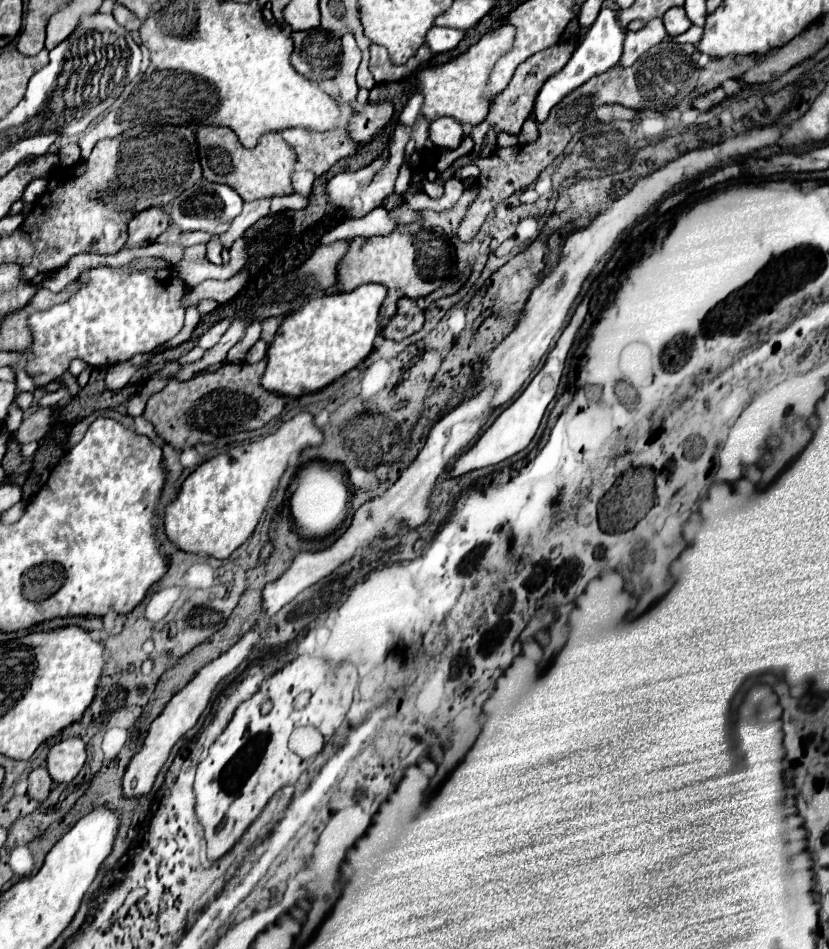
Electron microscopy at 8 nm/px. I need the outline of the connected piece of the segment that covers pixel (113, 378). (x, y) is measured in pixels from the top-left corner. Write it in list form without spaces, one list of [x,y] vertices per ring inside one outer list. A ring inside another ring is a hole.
[[[124,362],[124,366],[114,366],[114,368],[110,368],[108,372],[106,372],[106,388],[110,390],[110,392],[120,392],[126,384],[128,384],[128,380],[130,380],[130,376],[134,374],[134,366],[128,366],[126,362]]]

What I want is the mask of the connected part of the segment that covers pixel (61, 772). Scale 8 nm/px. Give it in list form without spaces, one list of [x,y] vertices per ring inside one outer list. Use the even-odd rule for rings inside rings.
[[[80,738],[56,742],[48,752],[48,770],[54,782],[72,782],[86,762],[86,748]]]

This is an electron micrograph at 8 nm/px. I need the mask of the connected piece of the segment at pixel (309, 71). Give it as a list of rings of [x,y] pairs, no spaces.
[[[320,28],[308,32],[292,32],[294,52],[292,52],[292,66],[296,72],[308,78],[330,78],[332,68],[340,56],[340,40],[324,32]]]

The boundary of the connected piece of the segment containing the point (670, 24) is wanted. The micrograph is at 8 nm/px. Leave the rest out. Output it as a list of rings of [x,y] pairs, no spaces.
[[[670,8],[664,14],[664,26],[668,34],[674,38],[674,36],[684,34],[692,26],[692,22],[688,20],[688,16],[684,16],[684,8]]]

